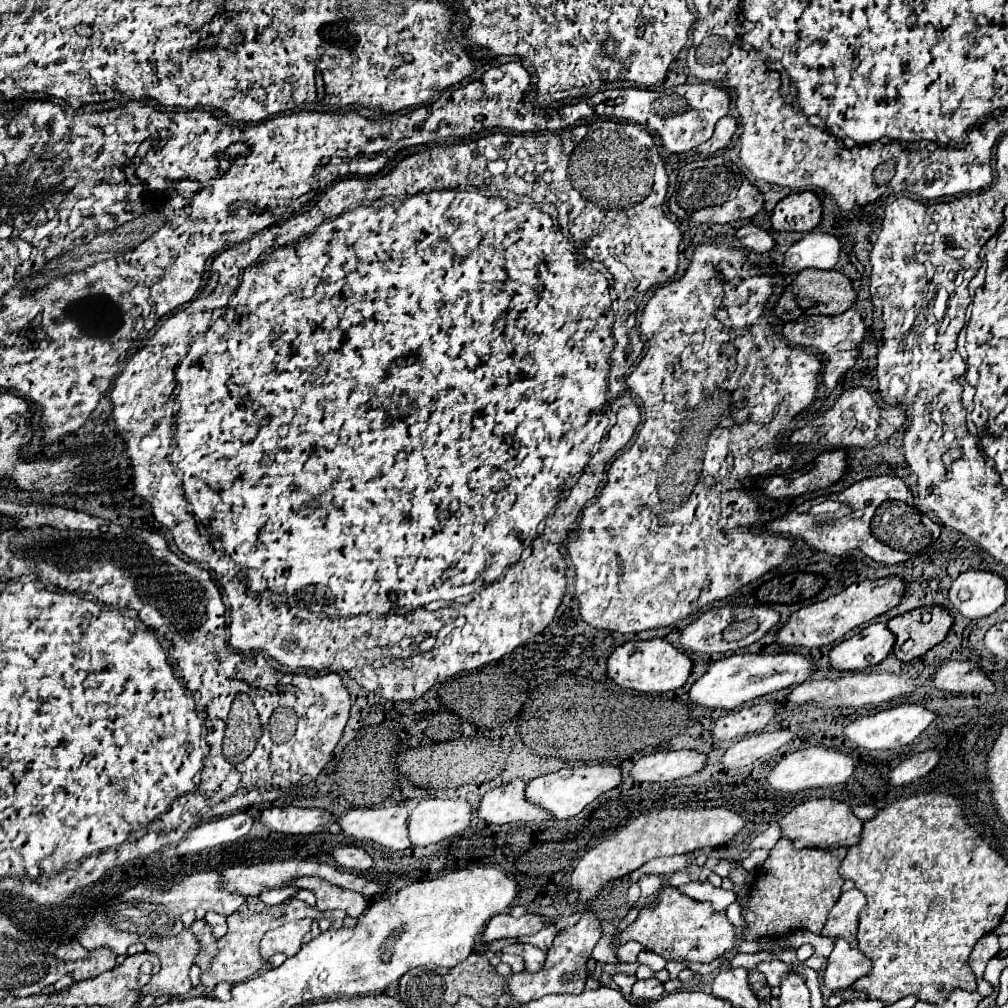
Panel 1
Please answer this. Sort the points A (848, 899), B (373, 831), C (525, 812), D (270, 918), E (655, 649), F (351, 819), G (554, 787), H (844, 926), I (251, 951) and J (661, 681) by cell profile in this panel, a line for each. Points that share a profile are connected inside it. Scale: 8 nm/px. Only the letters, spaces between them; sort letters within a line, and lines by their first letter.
A H
B F
C
D I
E J
G

